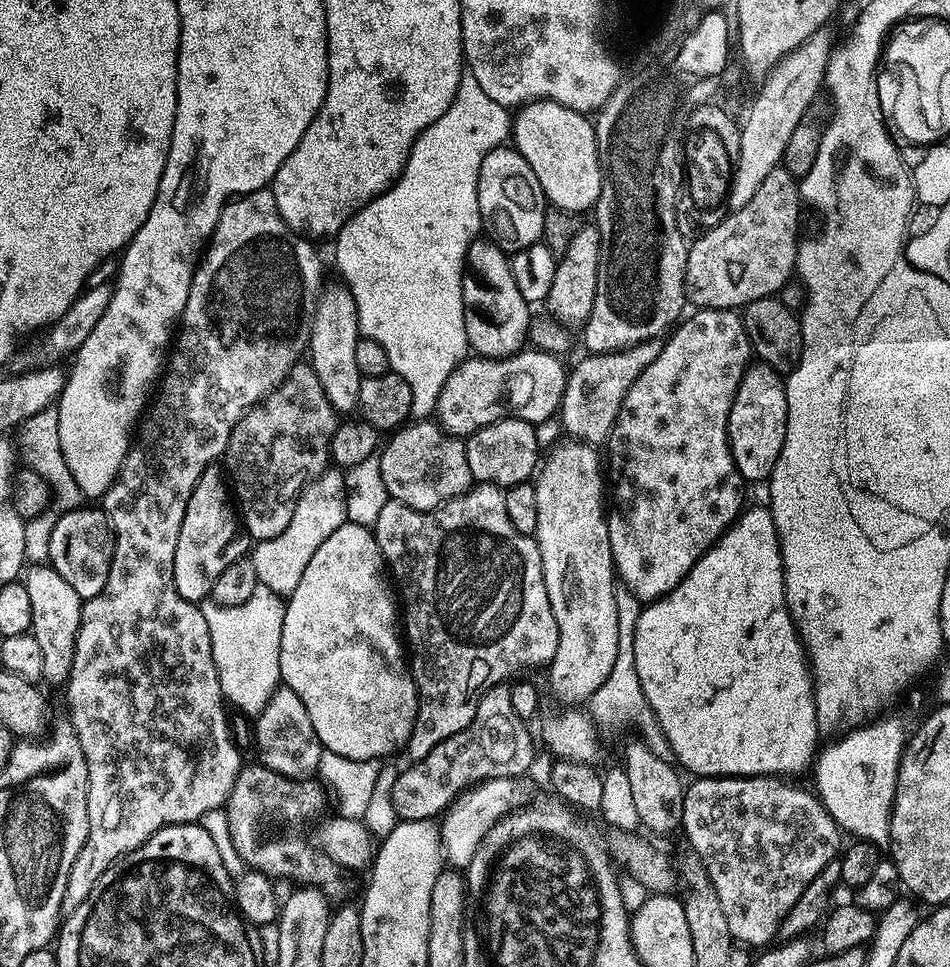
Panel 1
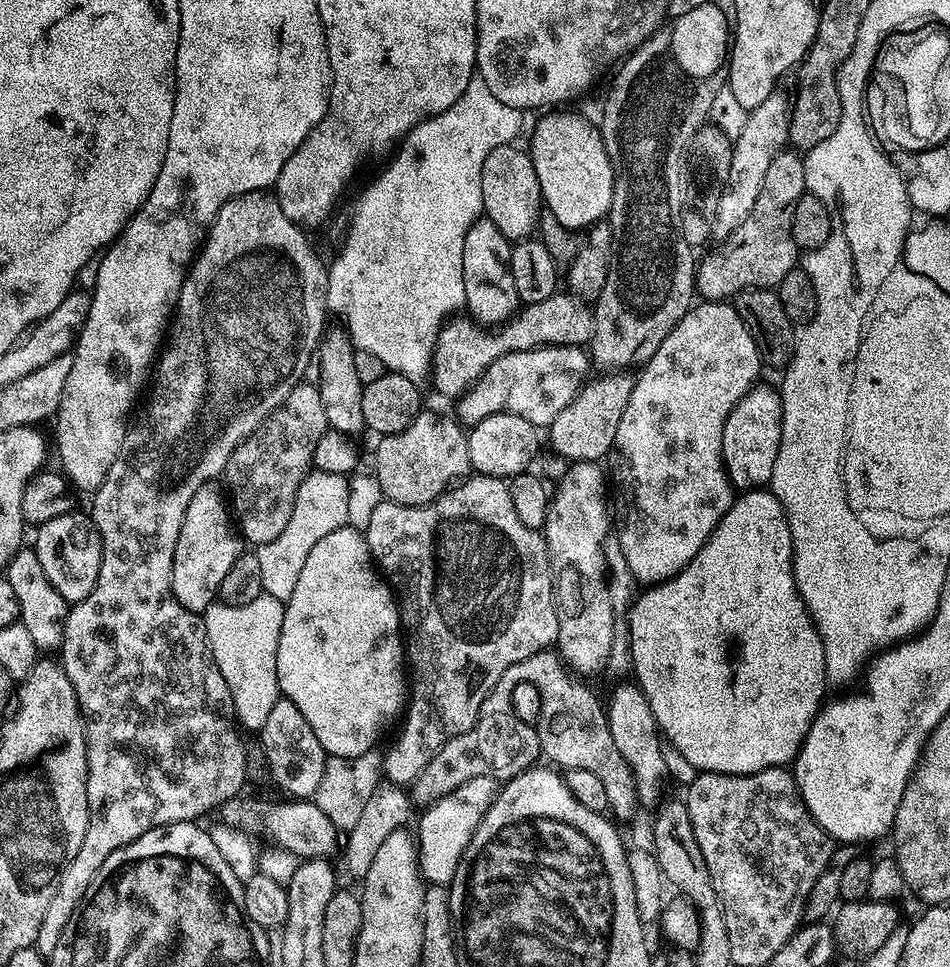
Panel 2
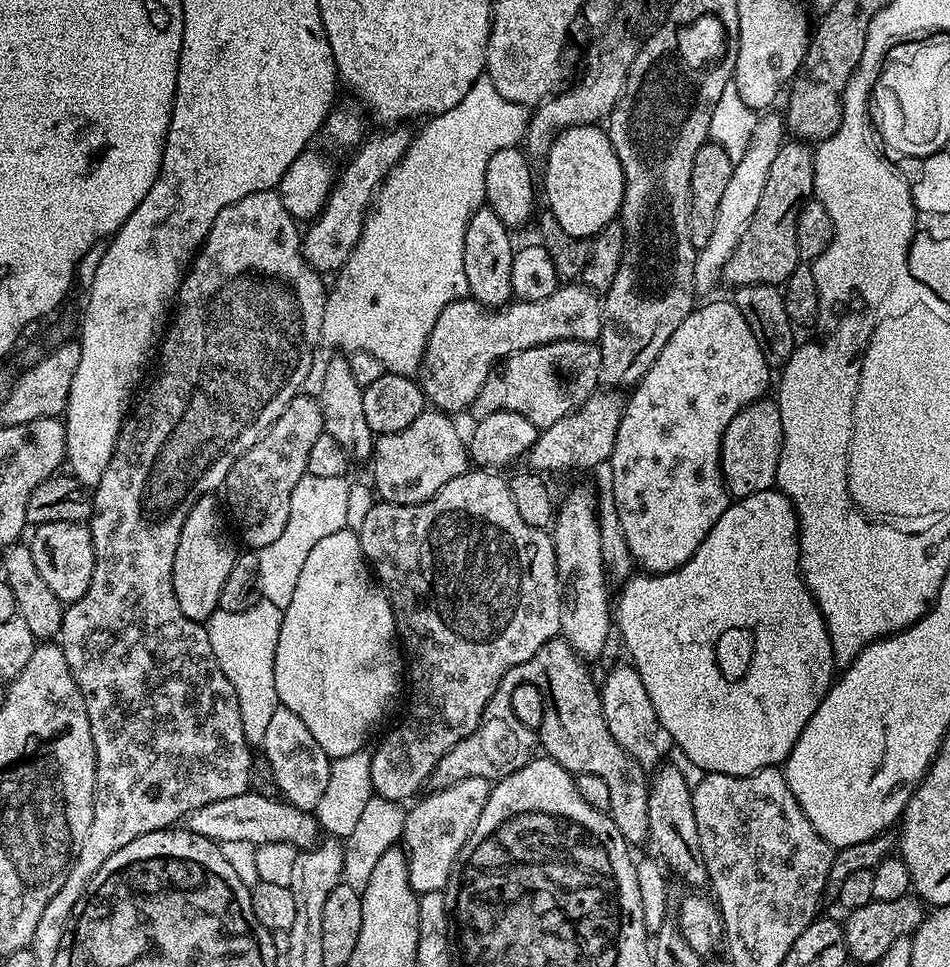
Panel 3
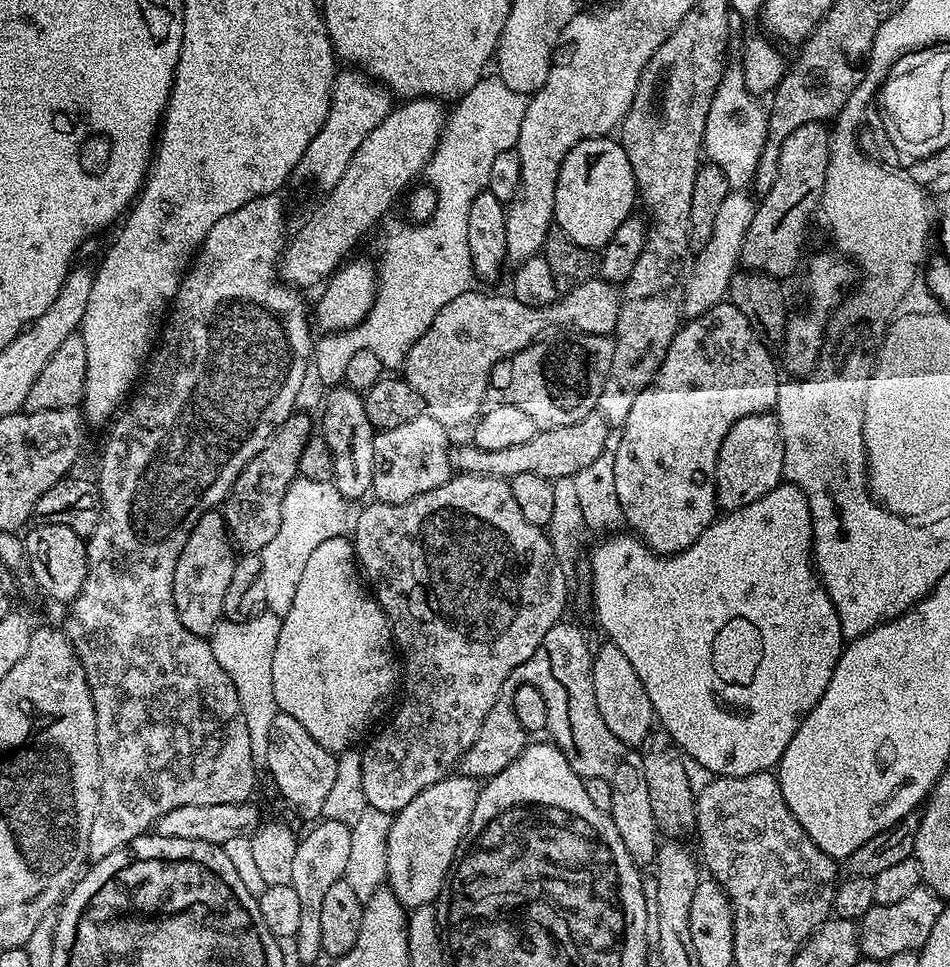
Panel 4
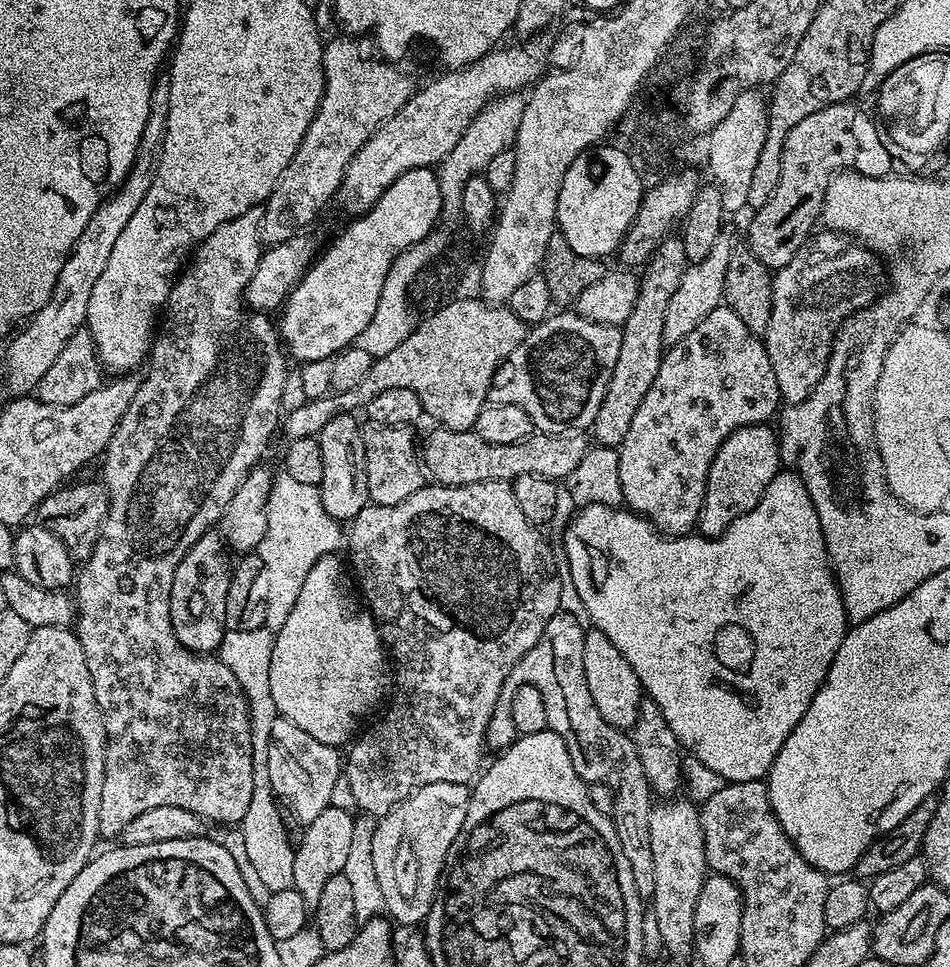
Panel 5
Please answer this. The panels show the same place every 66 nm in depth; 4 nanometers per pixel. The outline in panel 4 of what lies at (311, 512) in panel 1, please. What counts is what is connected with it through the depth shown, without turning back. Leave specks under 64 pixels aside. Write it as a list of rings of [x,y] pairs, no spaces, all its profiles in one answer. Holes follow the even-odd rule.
[[[297,475],[290,482],[286,498],[282,498],[282,526],[278,526],[278,534],[274,534],[272,541],[258,553],[262,562],[258,584],[260,588],[264,587],[263,607],[267,611],[281,618],[287,614],[310,554],[314,554],[326,538],[338,538],[349,531],[348,508],[349,501],[331,480],[314,482],[314,478]]]

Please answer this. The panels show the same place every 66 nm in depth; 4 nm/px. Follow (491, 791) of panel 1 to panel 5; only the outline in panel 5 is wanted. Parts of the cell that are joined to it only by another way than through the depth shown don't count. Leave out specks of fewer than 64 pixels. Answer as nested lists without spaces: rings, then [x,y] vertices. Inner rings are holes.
[[[427,784],[379,817],[372,843],[374,872],[378,874],[387,911],[392,911],[402,923],[416,924],[425,919],[426,907],[434,898],[436,876],[427,872],[420,860],[432,860],[436,852],[451,853],[462,822],[466,822],[469,795],[463,784]]]

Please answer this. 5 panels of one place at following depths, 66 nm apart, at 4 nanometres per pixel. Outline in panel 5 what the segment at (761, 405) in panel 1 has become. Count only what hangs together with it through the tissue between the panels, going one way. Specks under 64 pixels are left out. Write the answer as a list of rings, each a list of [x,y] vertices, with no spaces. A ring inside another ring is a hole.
[[[767,423],[751,424],[734,430],[726,442],[722,442],[718,454],[714,454],[698,521],[699,535],[709,538],[720,536],[734,518],[742,518],[742,514],[754,510],[762,494],[766,494],[766,486],[770,486],[776,473],[781,471],[778,432],[775,427],[768,427],[772,426]]]

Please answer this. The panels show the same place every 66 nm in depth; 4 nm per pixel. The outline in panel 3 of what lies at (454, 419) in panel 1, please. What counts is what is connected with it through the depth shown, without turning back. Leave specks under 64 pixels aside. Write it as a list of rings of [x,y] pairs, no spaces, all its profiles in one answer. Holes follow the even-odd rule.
[[[559,340],[553,344],[539,344],[530,350],[516,352],[513,354],[513,356],[509,356],[507,360],[493,367],[492,373],[488,375],[486,382],[482,386],[482,390],[474,398],[474,402],[472,403],[470,409],[470,415],[472,415],[471,419],[473,421],[481,420],[482,418],[486,418],[495,412],[521,412],[526,418],[530,418],[530,422],[534,422],[536,424],[537,429],[543,430],[545,428],[549,428],[554,422],[558,422],[558,418],[566,418],[571,412],[575,412],[576,409],[581,408],[582,405],[586,403],[589,396],[591,396],[593,392],[597,391],[601,380],[602,373],[600,370],[600,349],[595,343],[585,342],[583,340]]]

